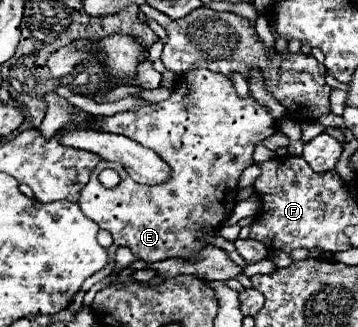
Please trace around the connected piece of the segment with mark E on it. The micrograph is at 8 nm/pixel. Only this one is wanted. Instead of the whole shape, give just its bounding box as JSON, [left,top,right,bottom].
[77,67,277,263]

